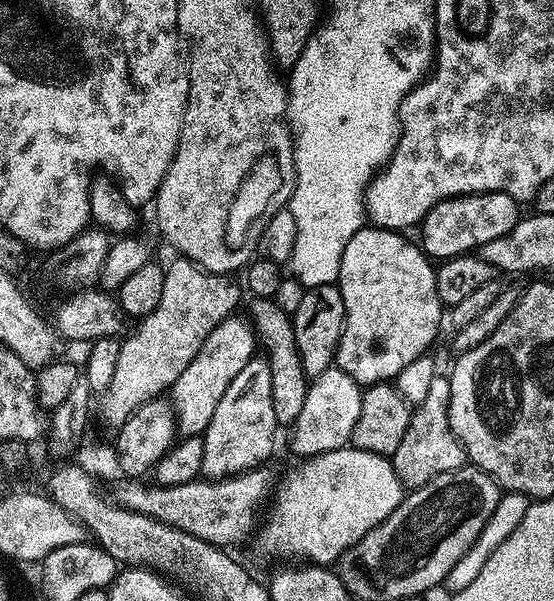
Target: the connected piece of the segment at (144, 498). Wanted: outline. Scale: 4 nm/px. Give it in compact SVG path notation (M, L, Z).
M255 468L245 474L235 474L233 478L195 480L175 486L149 486L146 480L138 476L117 476L110 482L108 498L120 508L160 520L172 528L211 542L214 546L231 548L245 538L254 522L254 513L266 492L264 471L265 469Z

